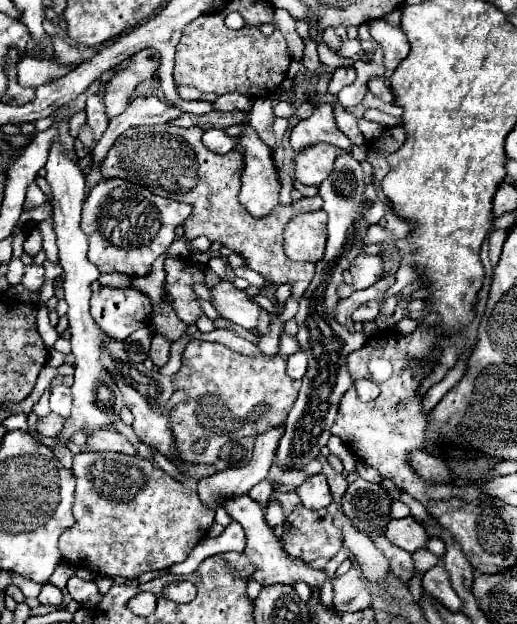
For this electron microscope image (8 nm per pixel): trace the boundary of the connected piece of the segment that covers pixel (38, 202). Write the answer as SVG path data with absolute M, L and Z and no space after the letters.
M32 182L32 186L28 186L28 192L26 192L26 202L24 202L24 210L32 210L36 206L42 206L46 202L46 196L44 192L38 188L36 182Z

